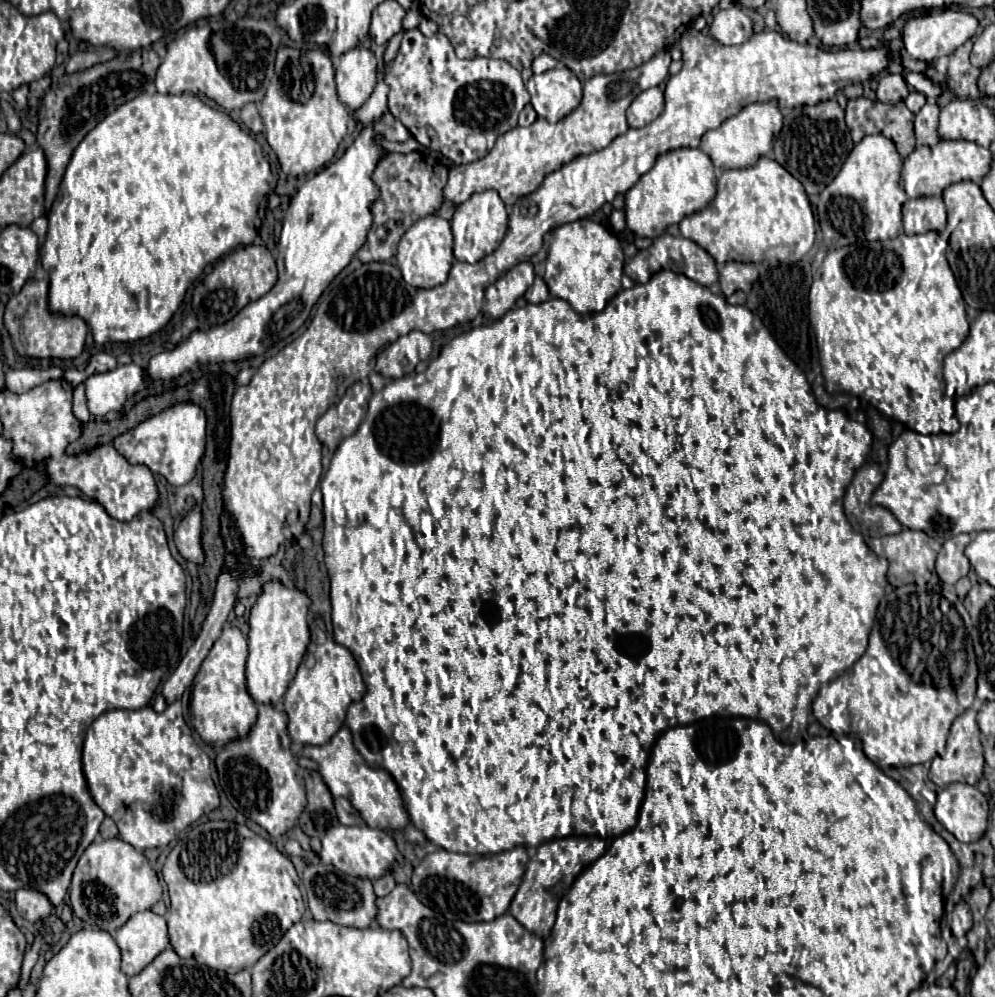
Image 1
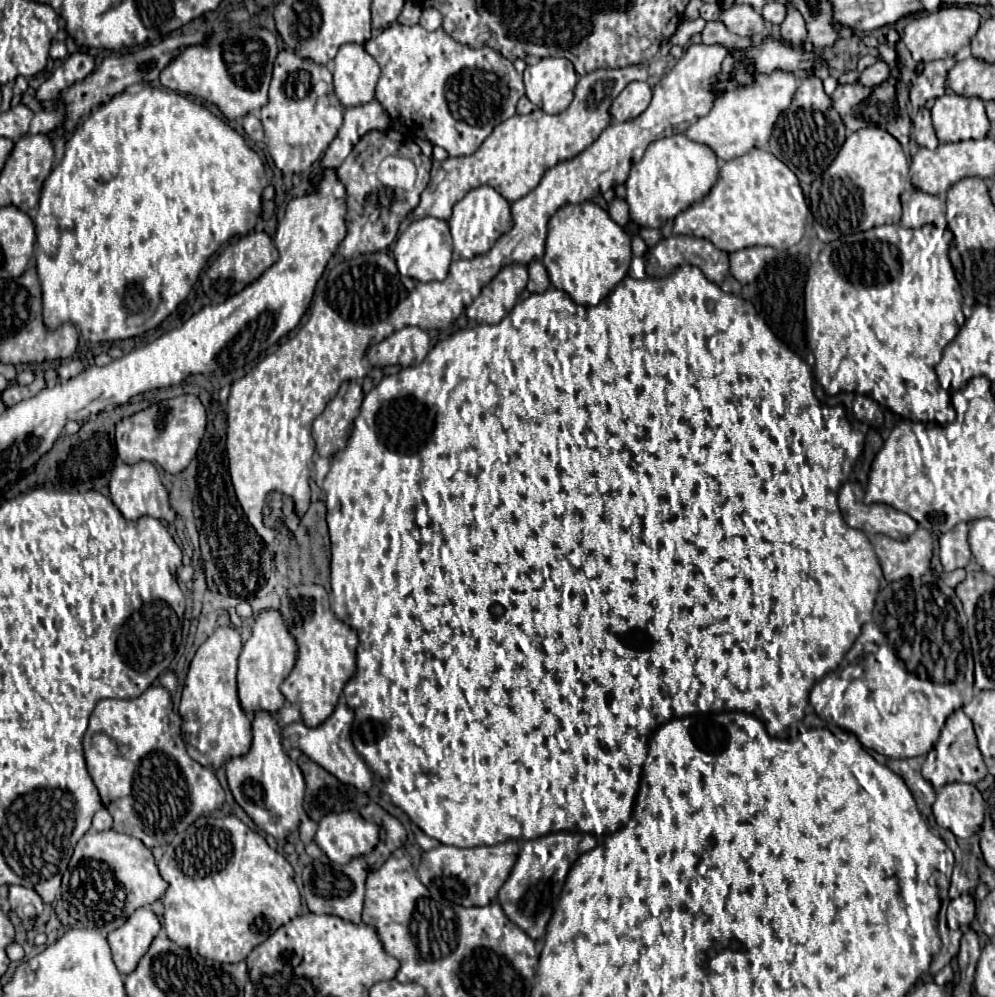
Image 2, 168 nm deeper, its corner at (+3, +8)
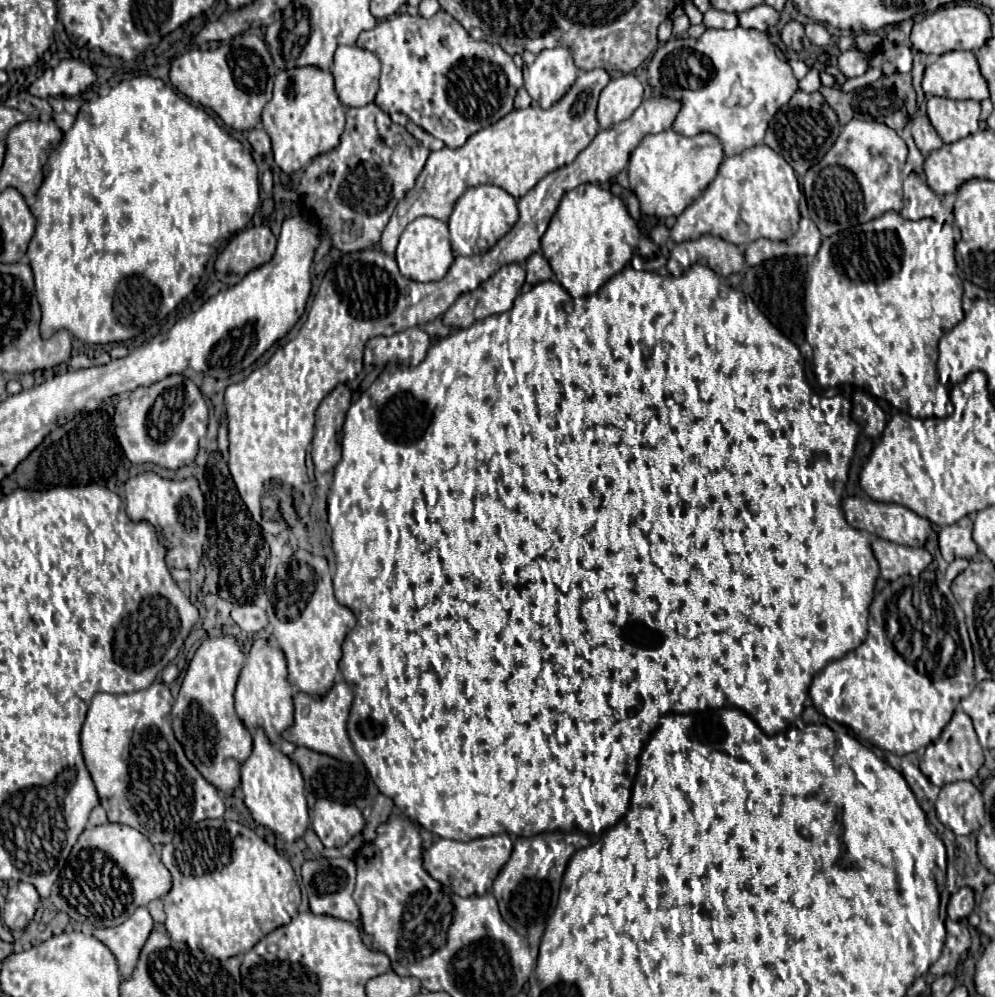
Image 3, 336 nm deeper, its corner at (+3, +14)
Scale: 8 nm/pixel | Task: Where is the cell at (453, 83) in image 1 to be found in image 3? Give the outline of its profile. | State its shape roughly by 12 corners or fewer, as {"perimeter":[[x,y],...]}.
{"perimeter":[[445,10],[357,46],[375,104],[463,146],[513,110],[521,70]]}

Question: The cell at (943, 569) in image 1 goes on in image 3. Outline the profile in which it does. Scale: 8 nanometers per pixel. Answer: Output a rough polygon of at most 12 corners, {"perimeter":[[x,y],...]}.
{"perimeter":[[965,516],[939,532],[947,562],[971,560],[977,544]]}

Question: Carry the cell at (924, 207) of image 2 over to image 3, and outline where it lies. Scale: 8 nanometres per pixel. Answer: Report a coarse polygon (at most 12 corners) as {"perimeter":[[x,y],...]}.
{"perimeter":[[919,174],[903,184],[907,220],[945,216],[945,206]]}

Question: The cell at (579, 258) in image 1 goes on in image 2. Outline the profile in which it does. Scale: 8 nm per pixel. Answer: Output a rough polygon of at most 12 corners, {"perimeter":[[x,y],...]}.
{"perimeter":[[595,202],[549,220],[543,266],[595,306],[631,264],[631,236]]}

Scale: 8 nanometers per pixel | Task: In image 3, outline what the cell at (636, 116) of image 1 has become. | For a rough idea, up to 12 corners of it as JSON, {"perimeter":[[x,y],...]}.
{"perimeter":[[621,74],[603,88],[599,126],[629,118],[643,102],[643,82]]}

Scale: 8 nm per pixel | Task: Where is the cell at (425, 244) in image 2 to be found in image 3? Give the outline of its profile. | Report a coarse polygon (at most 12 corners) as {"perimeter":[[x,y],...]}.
{"perimeter":[[421,216],[403,230],[405,278],[441,280],[453,262],[447,222]]}

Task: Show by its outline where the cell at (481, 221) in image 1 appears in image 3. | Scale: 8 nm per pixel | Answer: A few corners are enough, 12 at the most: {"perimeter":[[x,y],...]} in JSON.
{"perimeter":[[467,188],[449,218],[455,254],[481,254],[519,220],[511,194]]}

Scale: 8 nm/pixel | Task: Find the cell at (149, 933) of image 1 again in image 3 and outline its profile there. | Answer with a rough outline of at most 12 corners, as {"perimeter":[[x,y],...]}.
{"perimeter":[[141,906],[123,924],[95,930],[129,978],[153,918]]}

